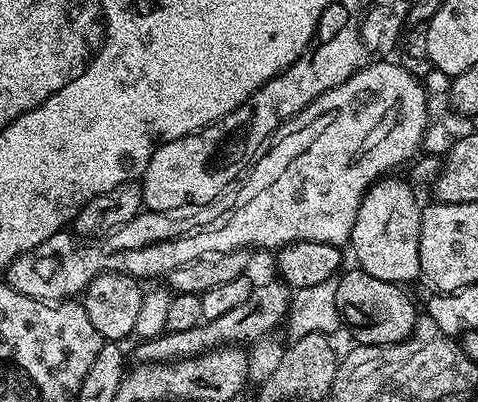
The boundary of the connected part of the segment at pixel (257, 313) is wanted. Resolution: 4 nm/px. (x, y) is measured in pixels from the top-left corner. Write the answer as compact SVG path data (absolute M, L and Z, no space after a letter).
M273 278L269 284L257 283L253 287L250 298L246 298L246 302L234 306L234 310L222 314L222 318L205 320L204 323L194 326L194 330L165 331L161 335L153 336L151 340L137 343L137 348L130 352L131 359L133 356L136 364L157 364L171 362L185 356L194 356L217 346L248 346L251 340L262 339L267 332L285 321L289 301L290 289L279 279Z

